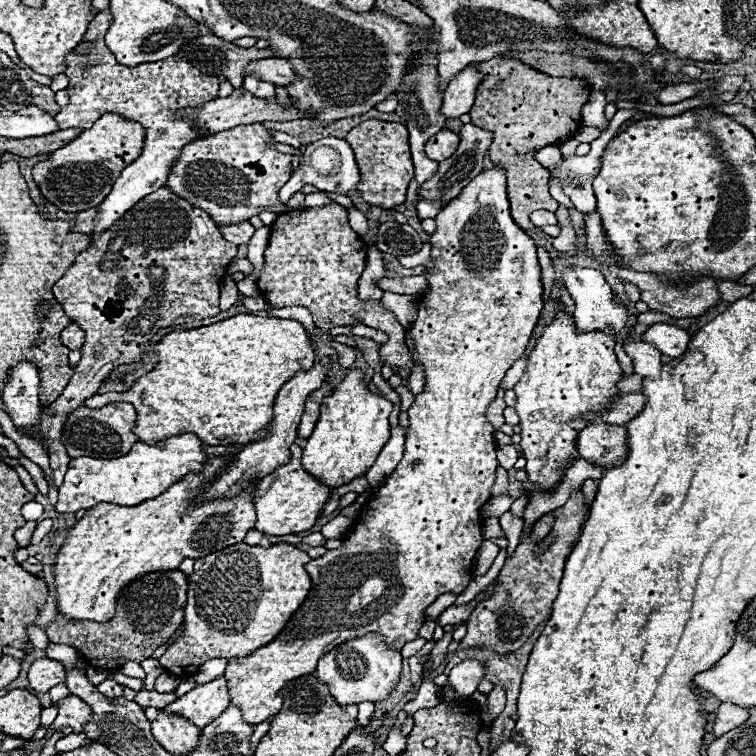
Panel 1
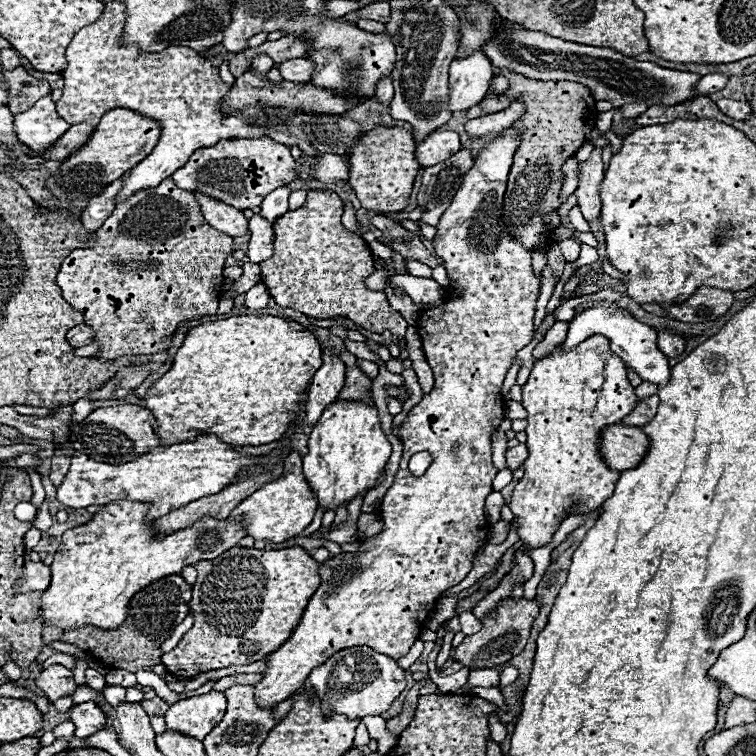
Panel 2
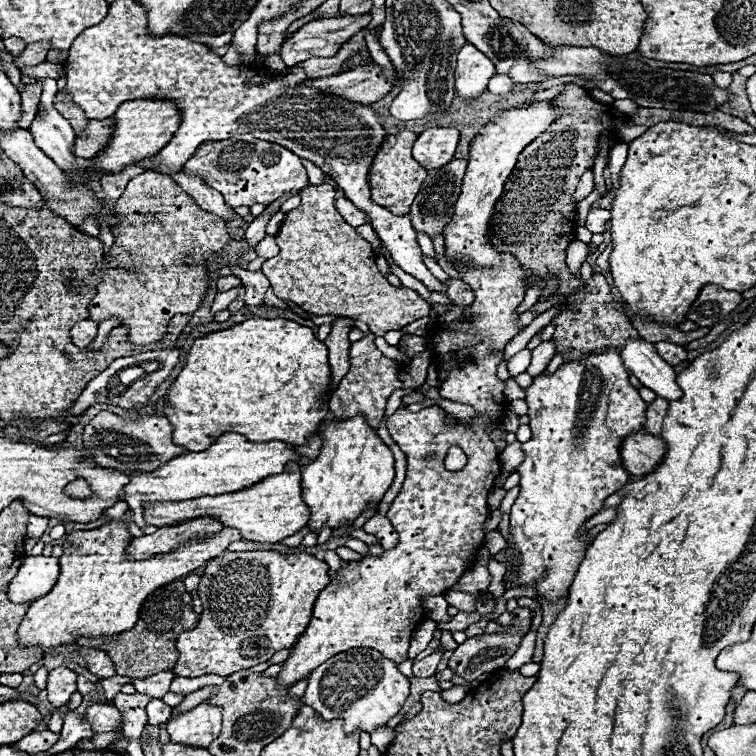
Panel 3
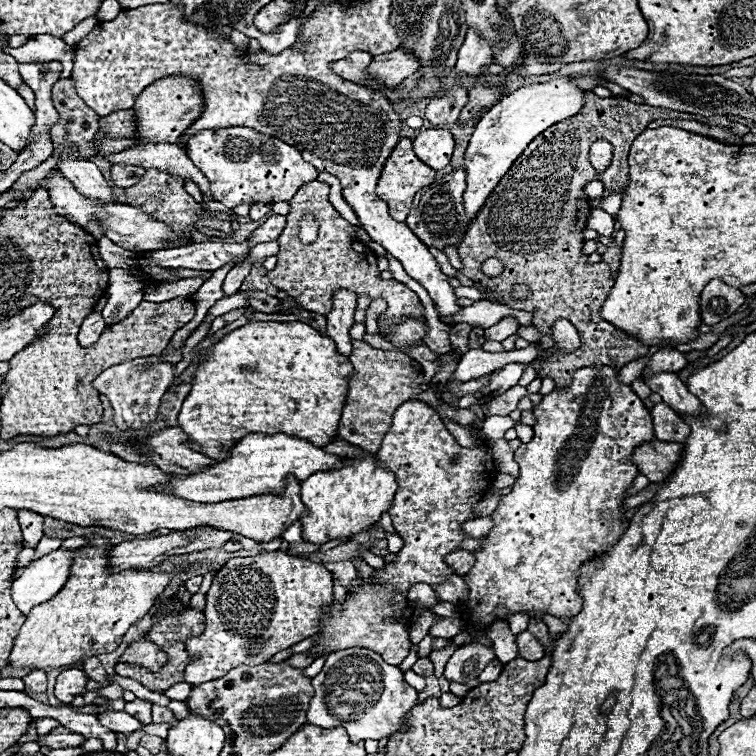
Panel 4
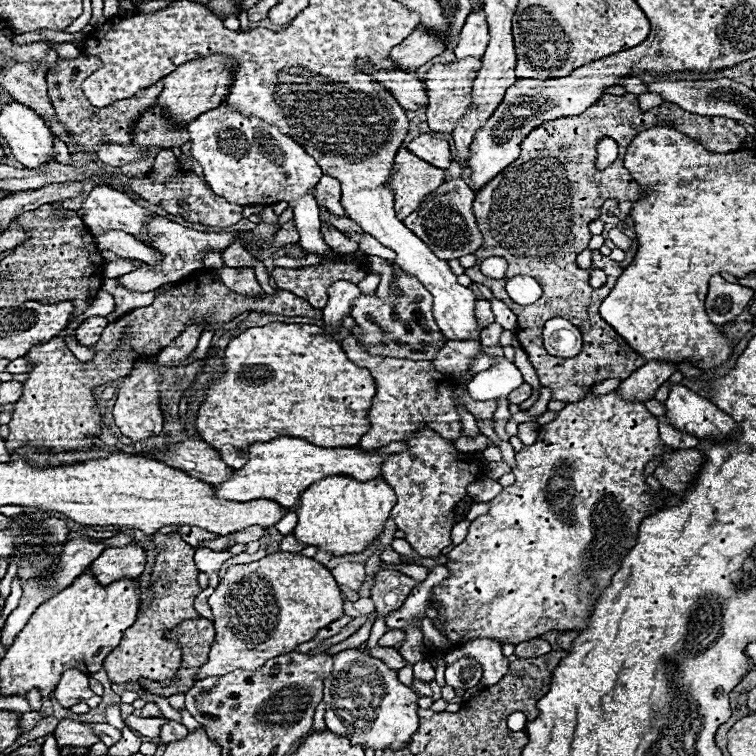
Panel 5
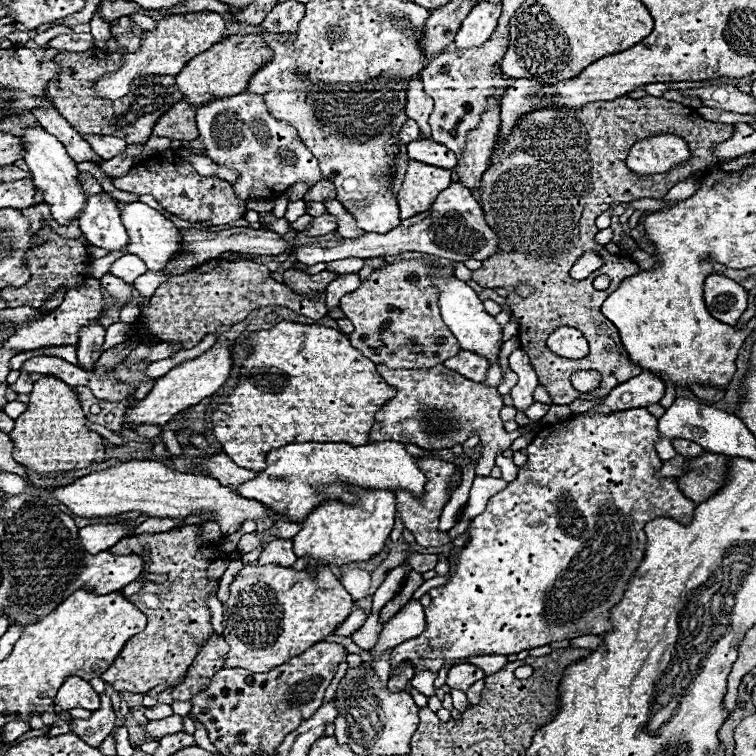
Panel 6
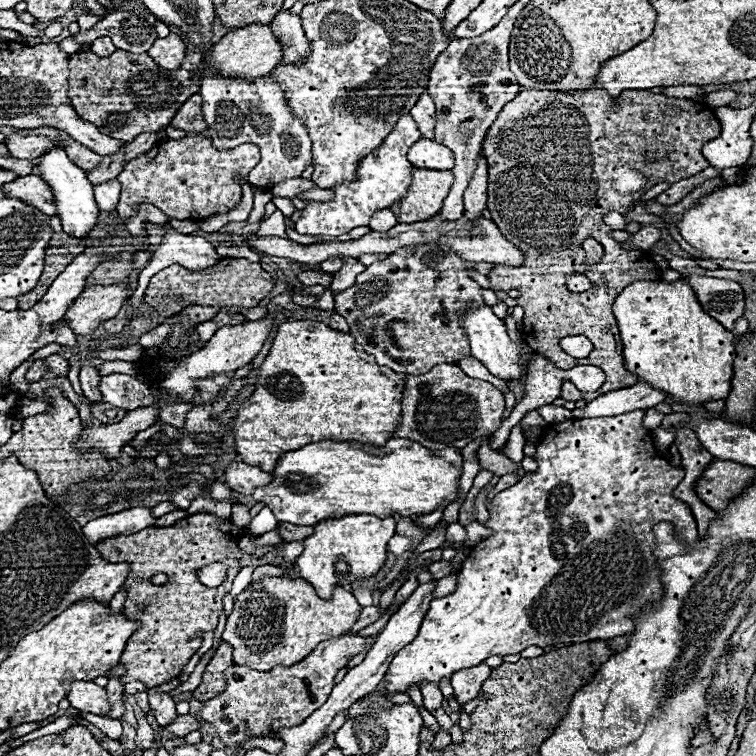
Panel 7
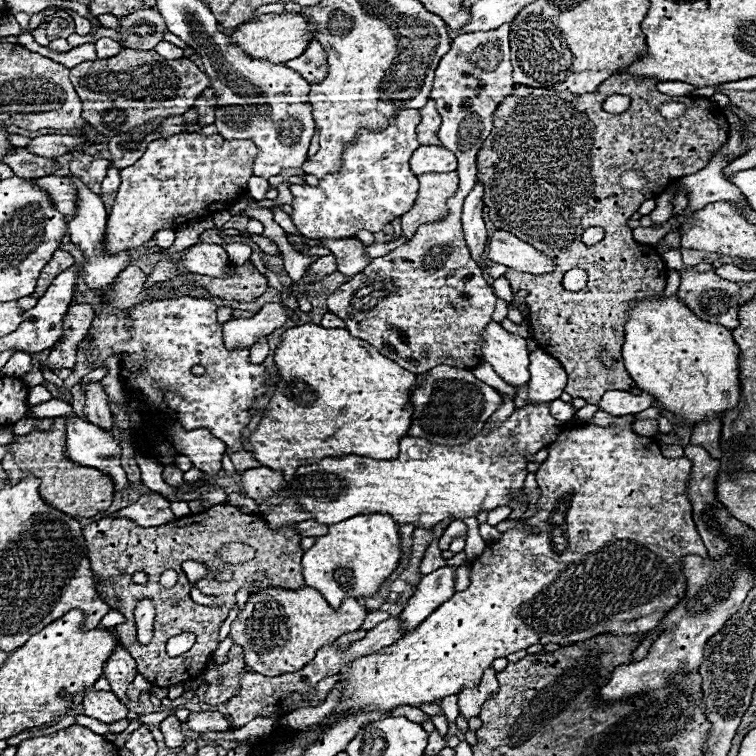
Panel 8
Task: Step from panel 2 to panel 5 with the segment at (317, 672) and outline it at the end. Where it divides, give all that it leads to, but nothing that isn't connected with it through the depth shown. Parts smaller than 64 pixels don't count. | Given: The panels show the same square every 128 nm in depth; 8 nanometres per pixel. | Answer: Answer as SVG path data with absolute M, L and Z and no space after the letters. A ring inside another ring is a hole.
M344 650L334 656L334 670L324 682L324 702L326 702L326 714L324 720L328 724L330 732L336 732L338 736L346 736L354 746L362 744L364 748L374 750L400 750L406 748L412 734L418 730L418 696L408 686L404 686L396 672L390 670L382 660L362 654L360 650Z

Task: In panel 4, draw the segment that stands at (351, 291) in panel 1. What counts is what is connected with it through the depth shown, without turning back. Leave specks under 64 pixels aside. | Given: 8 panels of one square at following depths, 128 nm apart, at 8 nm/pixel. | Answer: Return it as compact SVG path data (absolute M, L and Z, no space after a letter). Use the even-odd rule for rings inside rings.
M312 180L308 184L304 184L294 200L290 200L290 212L288 212L288 224L284 228L284 232L278 236L278 244L280 244L280 252L278 252L278 266L274 270L268 272L270 282L278 288L284 290L288 296L294 296L304 310L316 312L316 314L328 314L332 308L332 294L334 288L354 288L354 292L360 294L368 294L370 298L378 298L382 296L388 302L388 310L384 312L388 316L388 320L380 320L380 332L386 330L388 324L402 320L402 316L412 314L412 316L420 316L424 312L418 296L406 288L404 284L396 282L396 280L382 280L378 278L380 272L376 268L376 254L360 244L354 238L354 226L350 222L346 222L328 202L328 190L330 186L318 180ZM304 214L314 214L318 224L320 224L320 232L314 244L304 246L298 240L298 222Z

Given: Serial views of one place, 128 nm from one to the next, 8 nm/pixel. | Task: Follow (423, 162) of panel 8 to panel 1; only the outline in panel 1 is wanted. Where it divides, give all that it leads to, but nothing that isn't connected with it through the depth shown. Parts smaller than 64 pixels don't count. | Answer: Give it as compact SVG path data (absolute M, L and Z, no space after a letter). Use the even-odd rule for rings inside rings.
M442 130L442 132L438 132L436 136L432 136L432 138L426 142L424 152L426 152L426 156L428 156L430 160L442 162L442 160L450 158L450 156L456 152L458 144L460 144L458 134L450 132L450 130Z

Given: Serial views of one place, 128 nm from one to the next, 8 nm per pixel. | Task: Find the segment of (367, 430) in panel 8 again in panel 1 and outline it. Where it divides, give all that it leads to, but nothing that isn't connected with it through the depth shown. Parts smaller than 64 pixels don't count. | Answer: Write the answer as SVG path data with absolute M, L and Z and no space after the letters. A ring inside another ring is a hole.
M238 314L194 330L178 330L154 346L160 364L126 392L96 394L84 405L97 409L110 402L130 402L138 412L134 434L146 444L194 432L208 446L264 440L276 396L300 368L310 370L316 344L296 320ZM260 432L260 438L254 438Z

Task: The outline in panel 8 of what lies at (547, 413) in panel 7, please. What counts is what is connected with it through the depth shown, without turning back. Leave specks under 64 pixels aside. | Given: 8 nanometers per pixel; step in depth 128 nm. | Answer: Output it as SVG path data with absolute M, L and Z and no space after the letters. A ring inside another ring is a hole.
M552 400L552 402L550 402L550 414L552 414L556 420L560 420L560 422L566 422L566 420L574 418L572 406L566 404L566 402L562 402L562 400Z

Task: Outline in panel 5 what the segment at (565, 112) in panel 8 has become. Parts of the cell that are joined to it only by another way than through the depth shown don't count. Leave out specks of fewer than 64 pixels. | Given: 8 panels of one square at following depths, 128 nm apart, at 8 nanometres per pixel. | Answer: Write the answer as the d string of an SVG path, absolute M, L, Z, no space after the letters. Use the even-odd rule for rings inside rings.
M608 94L578 116L564 116L534 128L520 144L520 158L476 192L474 214L478 228L484 234L484 246L476 252L476 266L468 268L464 274L470 276L472 282L488 286L494 296L506 302L508 308L518 316L518 340L528 354L528 360L532 362L542 386L552 390L554 400L578 402L590 392L594 384L608 378L626 380L626 376L646 364L616 334L616 330L598 316L598 306L610 294L624 268L620 262L614 262L608 256L602 256L598 250L592 250L592 268L604 270L608 276L608 282L596 290L588 284L590 270L582 270L576 264L576 256L588 248L592 236L588 226L600 216L600 208L606 200L636 202L640 196L644 196L642 186L622 166L622 158L634 136L648 128L660 126L660 122L668 122L670 128L676 128L716 154L738 150L742 140L748 136L748 132L730 118L694 116L668 102L662 102L650 110L640 110L638 98L634 94ZM602 138L612 138L620 146L616 162L612 162L606 170L598 170L594 164L596 146ZM490 256L506 258L508 270L504 278L488 278L480 272L480 264ZM520 274L532 276L544 290L542 298L530 306L512 302L504 290L506 282ZM550 318L566 318L580 328L584 346L578 356L556 358L544 350L542 328Z

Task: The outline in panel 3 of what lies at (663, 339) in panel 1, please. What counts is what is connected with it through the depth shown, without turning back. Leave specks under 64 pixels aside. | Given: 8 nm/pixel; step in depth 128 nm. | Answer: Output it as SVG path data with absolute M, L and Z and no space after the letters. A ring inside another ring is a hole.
M656 342L656 352L658 352L670 366L676 366L676 364L680 364L680 362L686 360L686 350L684 350L684 346L678 346L678 344Z

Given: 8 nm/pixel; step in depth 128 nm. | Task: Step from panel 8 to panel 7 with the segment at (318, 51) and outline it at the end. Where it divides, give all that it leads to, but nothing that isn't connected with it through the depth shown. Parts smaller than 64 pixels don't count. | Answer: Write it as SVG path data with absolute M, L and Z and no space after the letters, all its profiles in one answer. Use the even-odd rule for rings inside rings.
M280 12L272 20L272 30L280 38L284 46L282 64L302 64L310 56L310 40L302 32L300 16L294 16L290 12Z

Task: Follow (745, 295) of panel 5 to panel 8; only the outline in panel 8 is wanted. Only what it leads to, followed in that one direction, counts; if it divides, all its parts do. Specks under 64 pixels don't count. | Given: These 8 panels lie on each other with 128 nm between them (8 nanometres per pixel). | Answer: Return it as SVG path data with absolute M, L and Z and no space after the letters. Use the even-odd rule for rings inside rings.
M686 270L680 272L680 288L676 292L678 300L686 304L686 308L690 312L694 312L700 320L706 322L714 322L720 326L726 326L730 330L734 330L738 326L738 306L742 302L740 294L738 294L738 284L720 278L714 270L708 272L698 272L698 270Z

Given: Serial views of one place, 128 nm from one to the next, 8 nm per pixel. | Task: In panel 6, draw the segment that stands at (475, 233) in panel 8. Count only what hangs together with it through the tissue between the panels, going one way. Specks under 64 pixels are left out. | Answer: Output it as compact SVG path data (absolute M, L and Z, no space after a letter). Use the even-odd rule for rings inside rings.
M490 100L486 112L482 114L482 122L474 132L468 134L464 158L458 160L460 184L466 186L468 190L480 188L480 180L488 168L488 160L492 156L498 130L500 130L500 108L496 106L496 100Z

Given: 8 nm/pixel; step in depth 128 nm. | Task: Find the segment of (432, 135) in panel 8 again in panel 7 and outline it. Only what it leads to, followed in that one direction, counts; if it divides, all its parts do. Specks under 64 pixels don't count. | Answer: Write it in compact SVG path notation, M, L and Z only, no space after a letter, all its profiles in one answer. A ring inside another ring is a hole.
M422 94L420 100L416 102L416 106L410 110L410 114L416 120L418 130L422 132L422 138L432 138L434 134L434 126L436 126L436 106L434 100L428 94Z

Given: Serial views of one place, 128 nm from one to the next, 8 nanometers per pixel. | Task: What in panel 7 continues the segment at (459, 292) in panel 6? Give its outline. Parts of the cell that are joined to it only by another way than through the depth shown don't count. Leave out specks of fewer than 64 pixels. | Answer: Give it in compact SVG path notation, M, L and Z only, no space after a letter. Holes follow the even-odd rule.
M482 306L482 308L476 308L472 312L466 312L464 318L462 318L462 324L464 324L466 336L470 340L470 354L476 360L480 360L500 380L510 382L510 380L522 378L522 362L520 362L520 358L522 358L522 354L530 354L532 348L528 344L524 344L522 338L518 342L512 342L510 336L506 334L504 322L494 316L490 306Z

